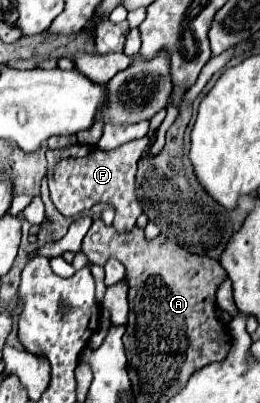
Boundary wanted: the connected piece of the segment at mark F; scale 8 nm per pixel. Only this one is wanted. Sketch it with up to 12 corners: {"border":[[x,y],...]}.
{"border":[[157,139],[113,151],[71,145],[47,151],[55,207],[75,217],[115,207],[115,229],[141,215],[137,161]]}

